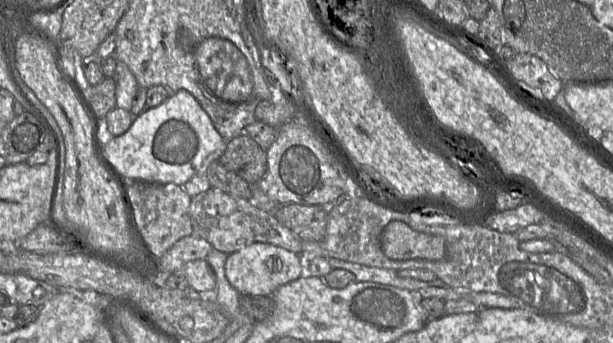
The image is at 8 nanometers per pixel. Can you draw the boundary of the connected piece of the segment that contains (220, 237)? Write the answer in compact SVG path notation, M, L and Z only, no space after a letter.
M211 187L191 197L189 216L193 233L207 240L214 249L230 254L253 243L269 243L296 254L302 252L302 241L273 215L253 205L249 200L234 197Z

